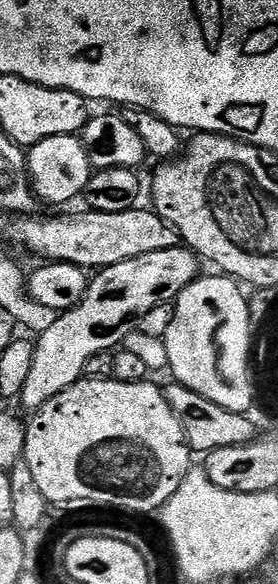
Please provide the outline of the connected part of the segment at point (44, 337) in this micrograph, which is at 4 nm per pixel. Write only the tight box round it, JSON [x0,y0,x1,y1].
[21,247,200,411]

